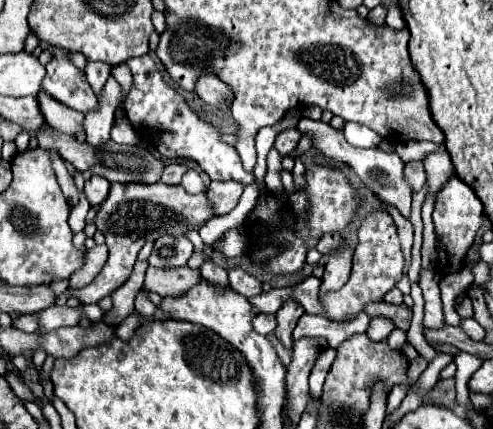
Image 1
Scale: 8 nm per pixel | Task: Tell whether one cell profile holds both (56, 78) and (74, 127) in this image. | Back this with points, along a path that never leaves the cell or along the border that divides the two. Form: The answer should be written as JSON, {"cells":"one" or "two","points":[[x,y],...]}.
{"cells":"two","points":[[41,91],[47,92],[47,94],[53,96],[55,100],[59,100],[65,106],[84,113]]}

